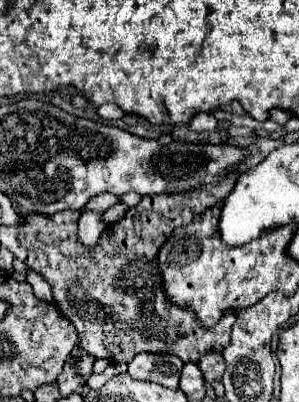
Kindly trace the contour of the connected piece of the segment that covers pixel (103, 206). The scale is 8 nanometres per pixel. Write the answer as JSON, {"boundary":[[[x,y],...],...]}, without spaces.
{"boundary":[[[103,193],[103,195],[95,197],[95,199],[91,199],[91,201],[87,203],[87,207],[85,207],[85,209],[101,209],[101,213],[103,213],[103,211],[107,211],[109,207],[113,207],[115,203],[121,203],[121,199],[119,199],[119,197],[115,197],[115,195]]]}

